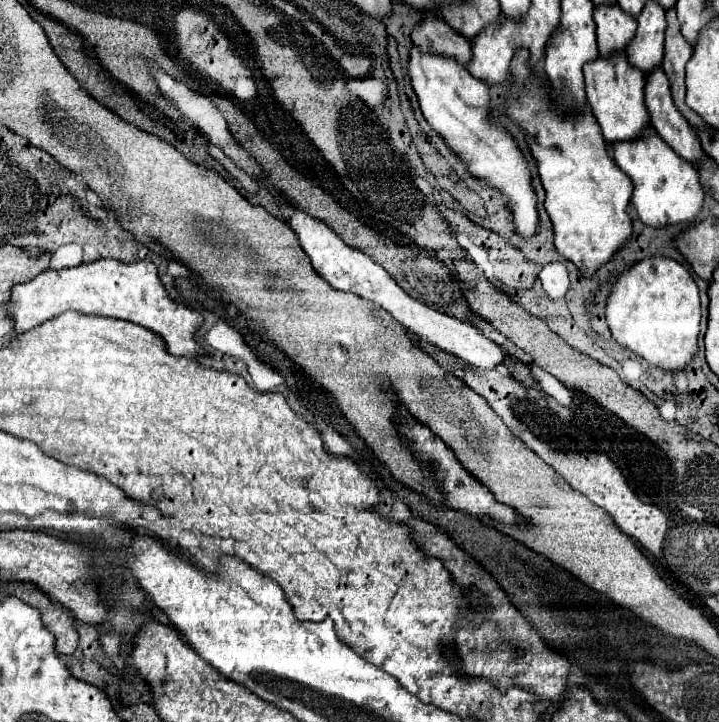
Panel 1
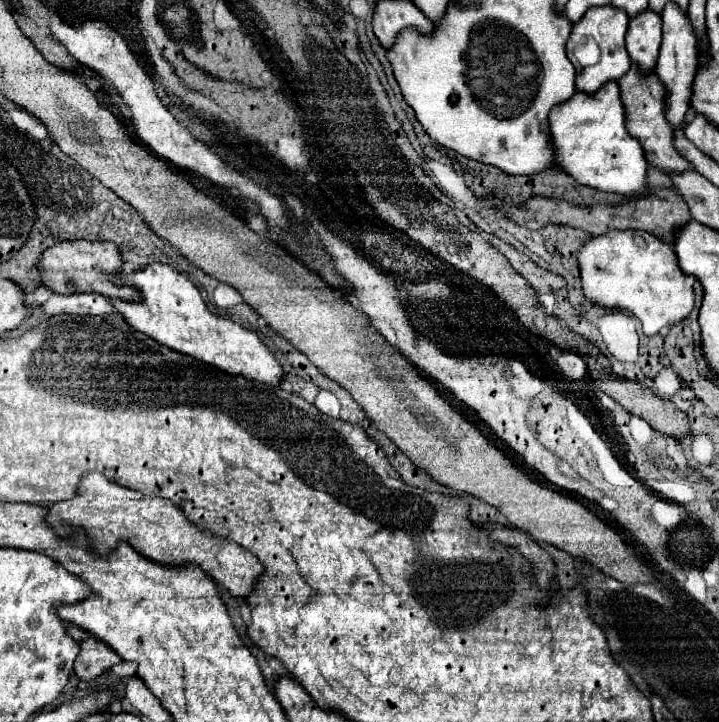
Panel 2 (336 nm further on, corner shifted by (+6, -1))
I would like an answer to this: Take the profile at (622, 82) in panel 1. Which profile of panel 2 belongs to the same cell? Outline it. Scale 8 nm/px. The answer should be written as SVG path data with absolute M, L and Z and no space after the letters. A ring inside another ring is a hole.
M601 6L601 8L589 8L589 12L577 22L573 24L573 30L571 30L571 36L567 40L567 54L569 54L569 60L575 64L575 70L577 70L577 80L575 80L575 86L577 90L581 92L597 92L597 88L601 88L605 82L609 80L619 80L629 68L631 68L631 60L629 60L629 54L625 50L625 32L627 32L627 24L629 24L629 16L625 16L625 12L621 12L621 8L613 8L613 6ZM585 34L589 34L599 50L601 50L601 60L595 64L595 66L589 66L589 68L583 68L579 66L579 62L575 60L573 56L573 46L577 42L581 42L585 38Z

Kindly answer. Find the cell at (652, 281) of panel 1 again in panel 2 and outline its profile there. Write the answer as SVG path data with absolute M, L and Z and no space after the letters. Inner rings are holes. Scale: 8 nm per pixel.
M607 232L605 236L595 236L587 240L579 252L577 252L577 262L579 262L579 272L581 272L581 282L583 282L583 292L585 298L603 306L603 308L617 308L617 310L627 310L633 316L637 316L643 324L643 332L647 336L659 334L665 326L675 326L681 324L687 314L693 310L693 284L695 276L689 276L681 272L677 264L677 256L669 244L657 240L653 234L643 232L641 234L645 240L645 246L635 246L633 238L635 232Z

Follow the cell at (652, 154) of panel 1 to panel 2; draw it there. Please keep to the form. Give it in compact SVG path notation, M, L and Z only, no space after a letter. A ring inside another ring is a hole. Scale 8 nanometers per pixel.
M611 80L593 94L575 92L573 98L551 108L549 130L555 166L575 178L575 182L619 194L635 194L643 190L647 180L647 160L641 144L625 128L625 108L617 82Z

